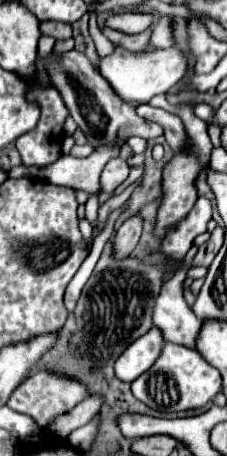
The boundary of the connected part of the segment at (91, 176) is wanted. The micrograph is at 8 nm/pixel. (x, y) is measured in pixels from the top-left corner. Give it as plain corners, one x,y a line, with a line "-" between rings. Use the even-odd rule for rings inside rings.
120,145
116,149
96,149
96,153
84,159
62,155
54,165
48,165
40,171
40,179
62,187
82,189
86,193
100,193
100,171
104,169
108,159
118,157
118,151

